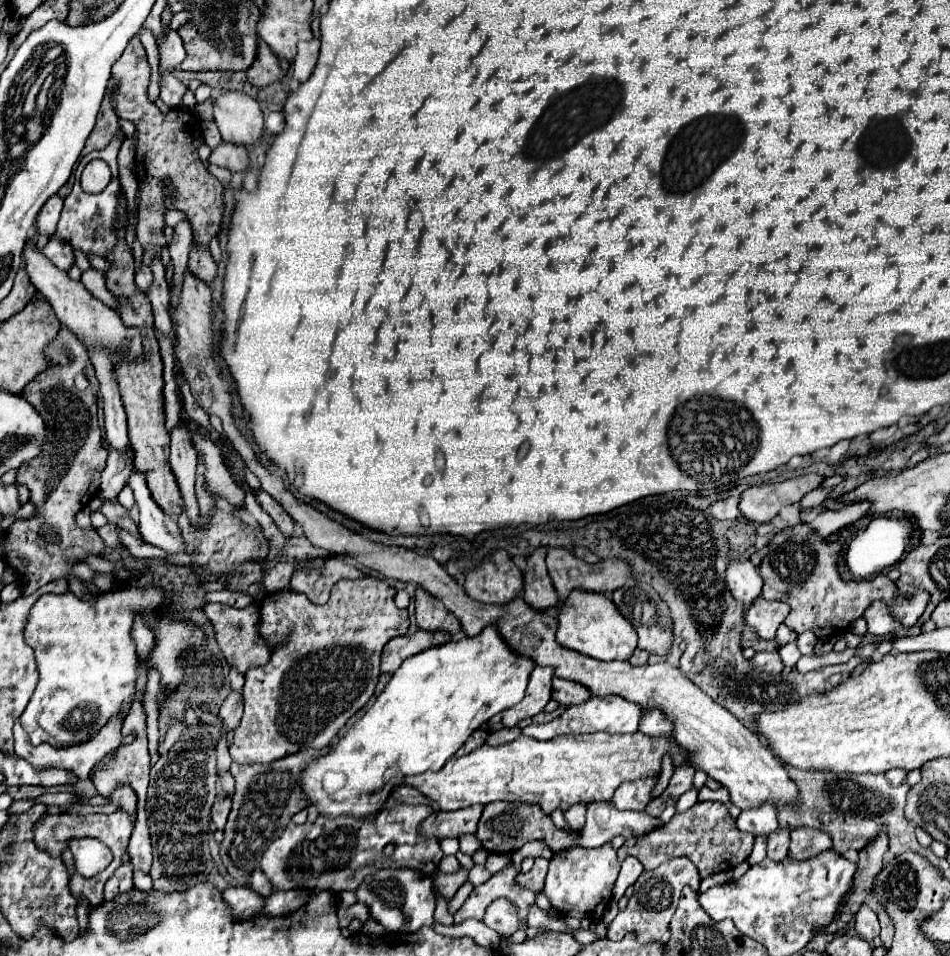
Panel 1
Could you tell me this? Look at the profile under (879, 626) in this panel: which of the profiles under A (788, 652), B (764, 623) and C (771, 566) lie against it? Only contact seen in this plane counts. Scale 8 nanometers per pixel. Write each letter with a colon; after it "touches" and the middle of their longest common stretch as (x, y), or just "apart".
A: apart
B: apart
C: touches (889, 613)

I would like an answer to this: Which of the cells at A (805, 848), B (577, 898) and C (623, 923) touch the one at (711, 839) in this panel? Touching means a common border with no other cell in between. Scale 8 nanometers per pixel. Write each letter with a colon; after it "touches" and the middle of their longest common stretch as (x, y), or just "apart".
A: apart
B: touches (617, 856)
C: touches (665, 860)

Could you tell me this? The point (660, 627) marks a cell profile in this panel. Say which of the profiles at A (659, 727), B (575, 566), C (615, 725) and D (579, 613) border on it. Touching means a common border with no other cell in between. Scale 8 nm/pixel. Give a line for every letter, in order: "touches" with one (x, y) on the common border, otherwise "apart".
A: apart
B: touches (620, 586)
C: apart
D: touches (628, 621)

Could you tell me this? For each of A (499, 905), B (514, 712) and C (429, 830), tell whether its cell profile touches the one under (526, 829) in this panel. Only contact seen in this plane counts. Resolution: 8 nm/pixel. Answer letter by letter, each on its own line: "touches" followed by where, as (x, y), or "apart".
A: apart
B: apart
C: touches (479, 819)

